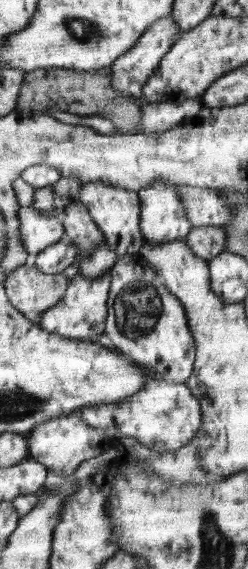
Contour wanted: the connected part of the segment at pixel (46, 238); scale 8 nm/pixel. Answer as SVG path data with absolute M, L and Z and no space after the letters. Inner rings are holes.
M19 206L16 216L20 222L18 240L27 254L27 264L33 264L36 255L47 246L64 240L62 223L58 218L35 209L33 206Z

